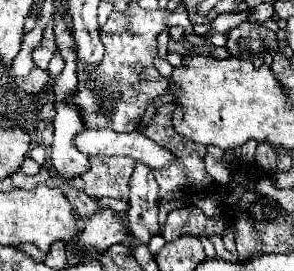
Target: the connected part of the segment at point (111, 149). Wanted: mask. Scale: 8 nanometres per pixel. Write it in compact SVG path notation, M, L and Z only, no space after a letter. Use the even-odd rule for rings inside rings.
M87 130L75 138L75 144L87 156L131 156L133 160L143 160L151 168L167 168L167 164L175 162L171 150L161 148L141 132L119 134L111 130Z

